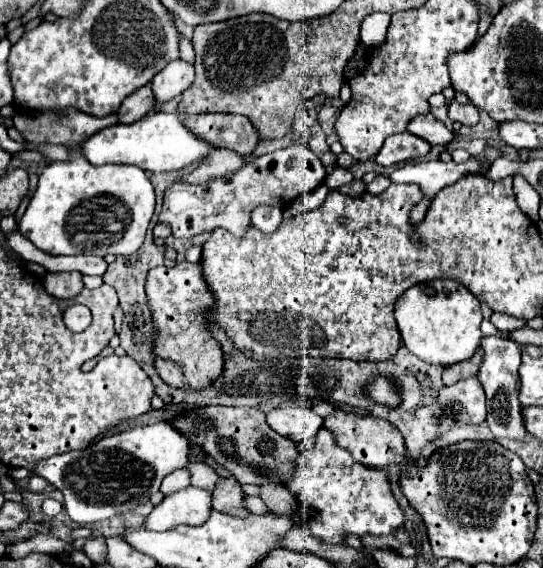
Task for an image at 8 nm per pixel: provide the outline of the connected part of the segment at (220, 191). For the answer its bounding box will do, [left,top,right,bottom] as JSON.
[159,144,327,238]

